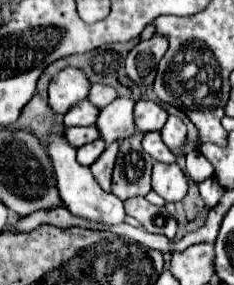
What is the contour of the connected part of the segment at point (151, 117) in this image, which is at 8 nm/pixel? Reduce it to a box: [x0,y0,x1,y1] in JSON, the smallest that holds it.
[135,99,169,133]

